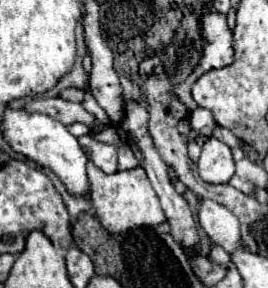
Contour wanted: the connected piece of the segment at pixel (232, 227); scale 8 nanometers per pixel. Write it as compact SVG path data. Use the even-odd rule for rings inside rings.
M198 200L198 224L208 234L208 238L222 246L226 252L232 252L240 244L240 228L236 216L214 200Z

